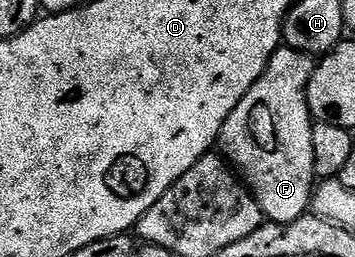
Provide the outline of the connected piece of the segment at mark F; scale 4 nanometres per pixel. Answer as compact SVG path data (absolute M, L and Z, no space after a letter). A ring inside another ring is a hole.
M280 46L271 56L261 78L246 92L245 98L234 108L220 132L219 146L223 148L224 157L238 172L270 223L291 224L306 215L310 207L316 175L313 166L313 121L308 110L307 90L314 65L312 57Z

